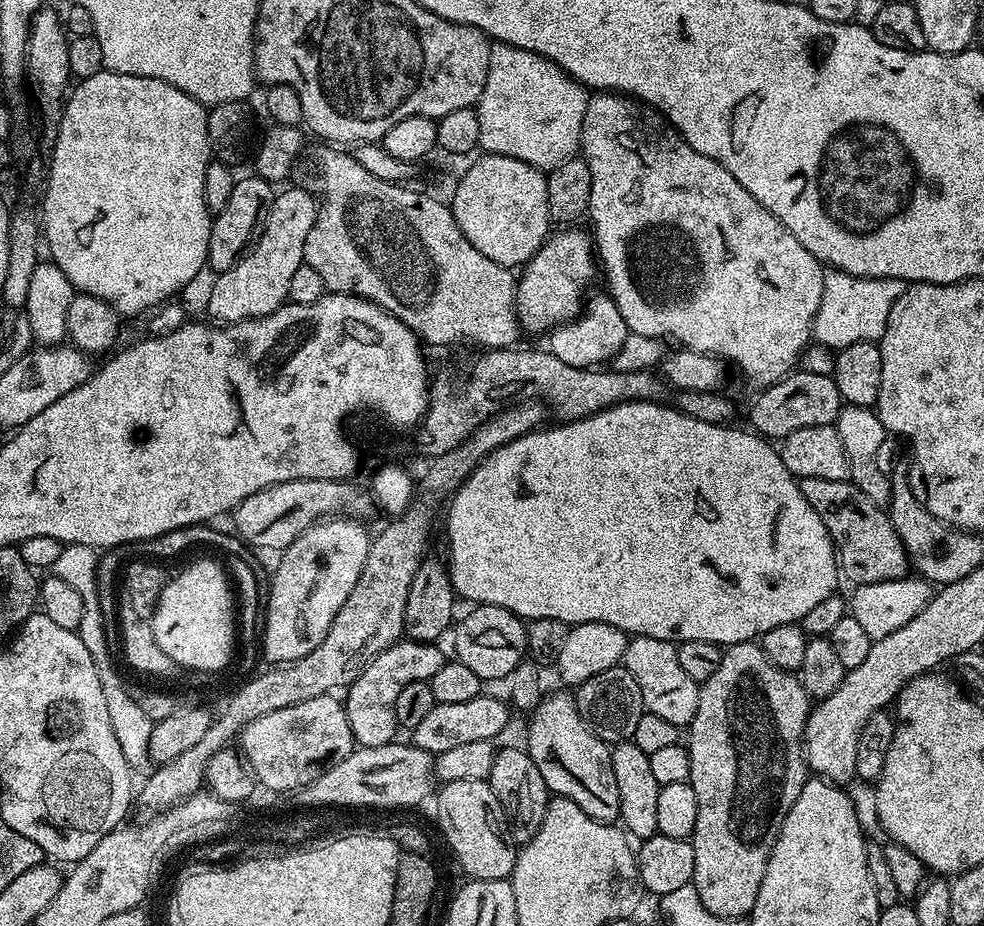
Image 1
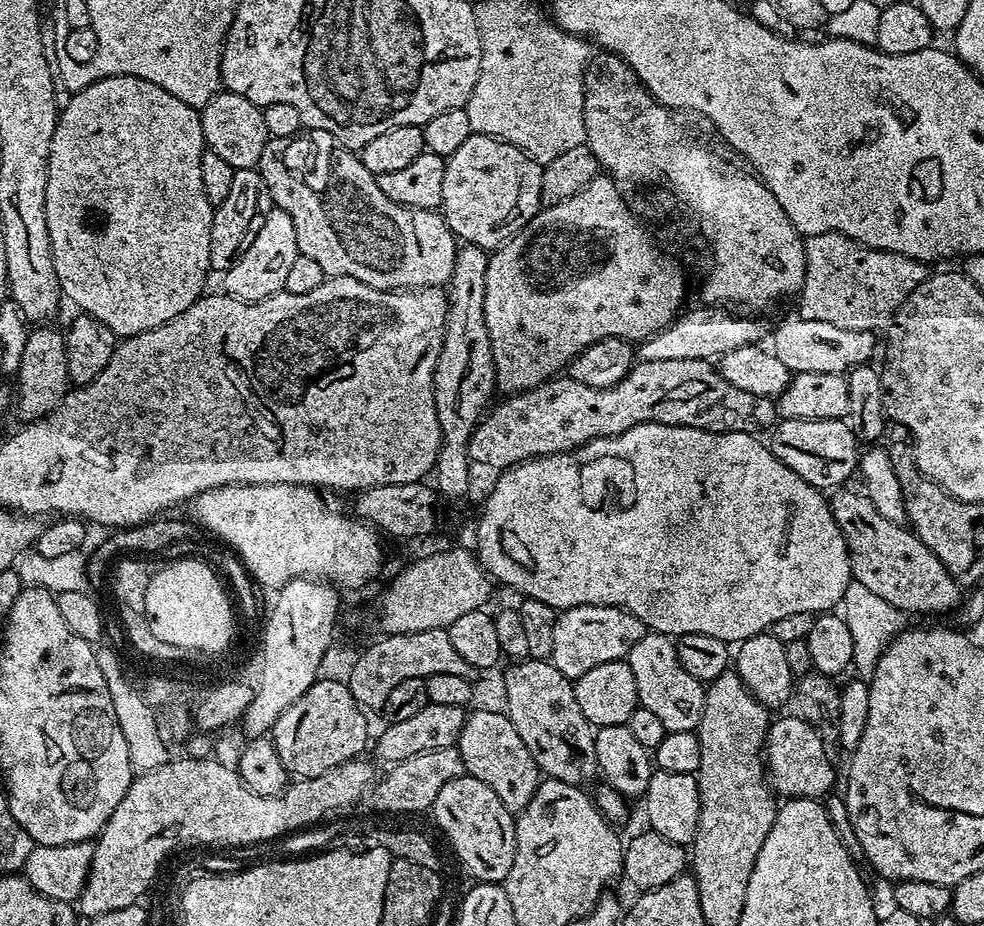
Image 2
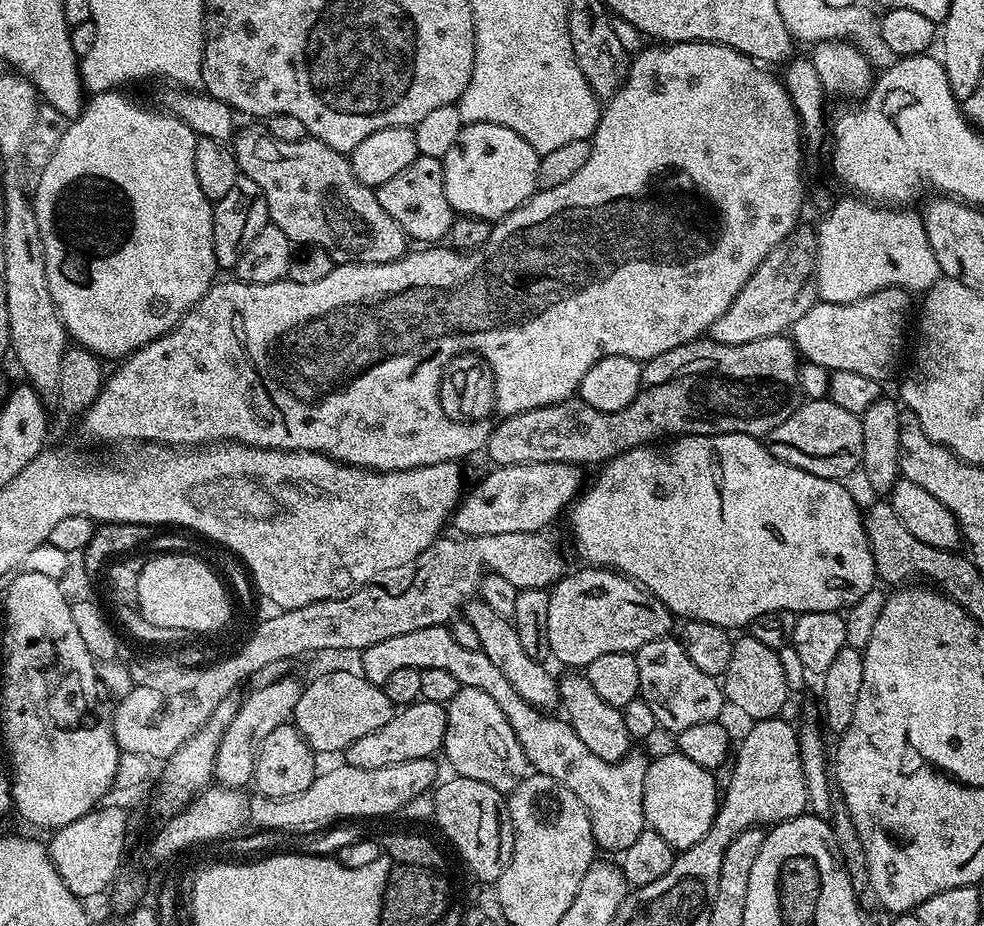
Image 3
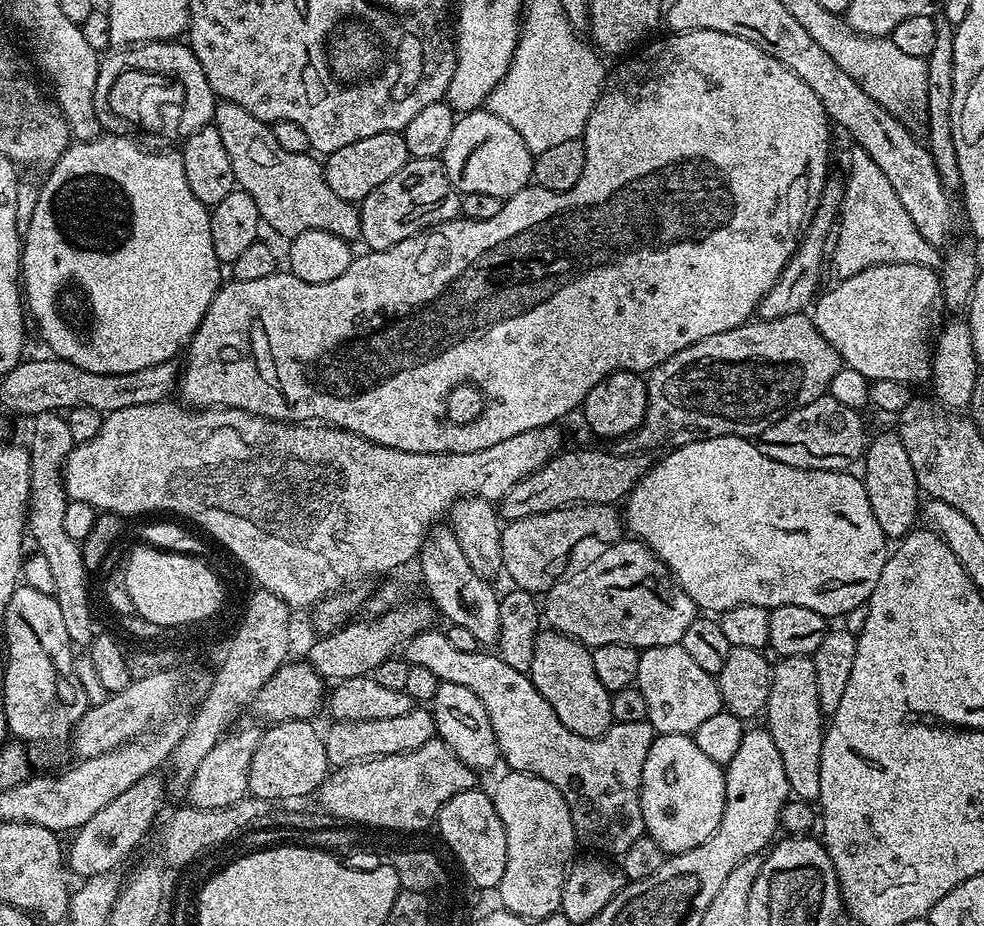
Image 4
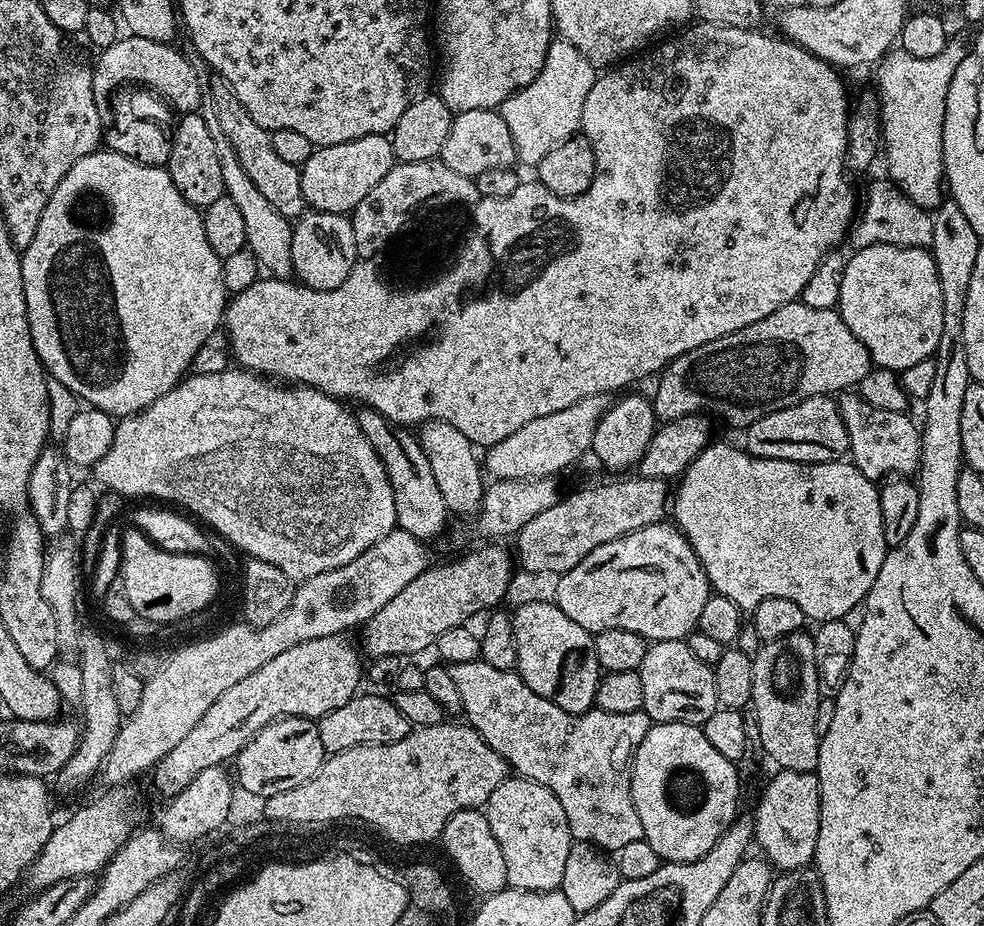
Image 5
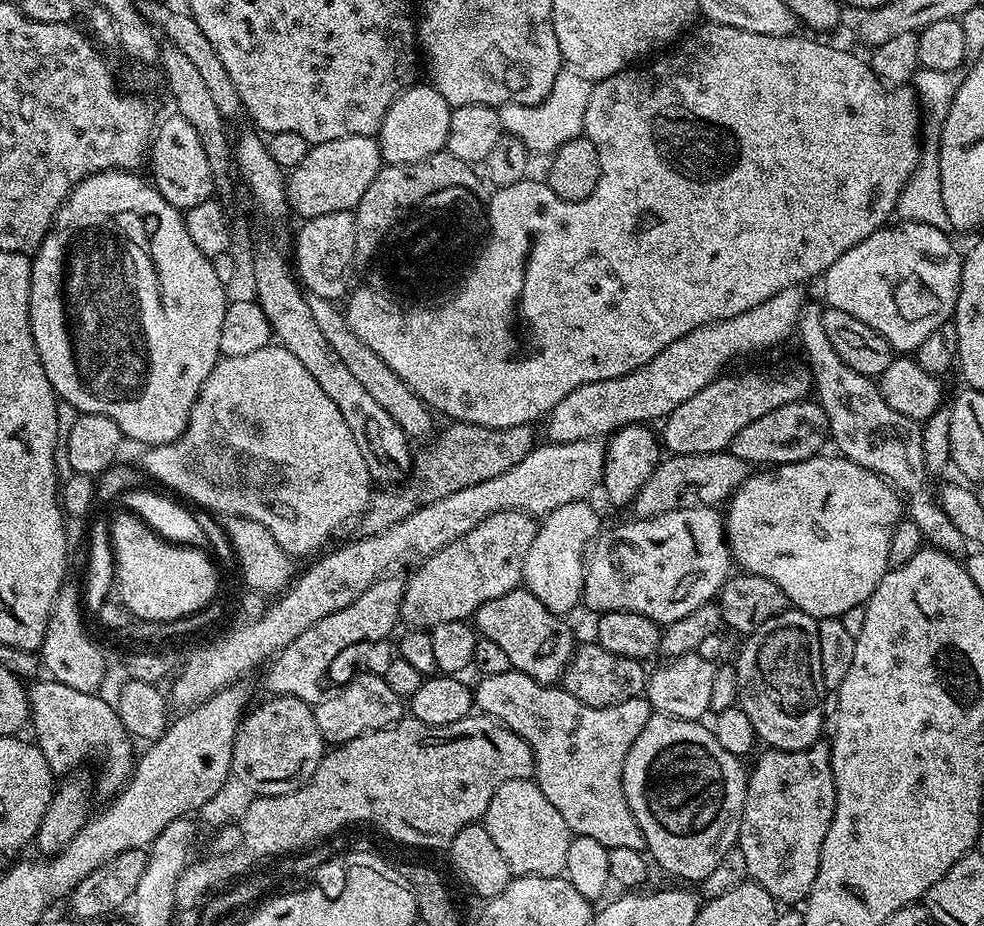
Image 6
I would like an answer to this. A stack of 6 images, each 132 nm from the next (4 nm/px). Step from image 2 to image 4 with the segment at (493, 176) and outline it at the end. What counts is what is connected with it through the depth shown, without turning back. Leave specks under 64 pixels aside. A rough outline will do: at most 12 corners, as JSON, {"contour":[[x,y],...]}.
{"contour":[[487,110],[457,119],[442,159],[461,194],[505,201],[534,154]]}

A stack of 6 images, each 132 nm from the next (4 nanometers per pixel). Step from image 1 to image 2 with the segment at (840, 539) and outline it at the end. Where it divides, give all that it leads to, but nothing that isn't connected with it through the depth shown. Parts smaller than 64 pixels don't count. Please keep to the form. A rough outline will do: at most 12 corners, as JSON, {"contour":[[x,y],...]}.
{"contour":[[863,491],[830,503],[853,580],[899,612],[959,609],[962,585]]}

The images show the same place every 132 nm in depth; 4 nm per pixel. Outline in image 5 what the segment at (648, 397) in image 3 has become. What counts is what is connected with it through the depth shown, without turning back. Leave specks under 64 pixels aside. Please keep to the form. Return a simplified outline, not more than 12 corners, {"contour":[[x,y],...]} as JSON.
{"contour":[[793,302],[671,360],[660,422],[746,430],[873,367],[836,308]]}

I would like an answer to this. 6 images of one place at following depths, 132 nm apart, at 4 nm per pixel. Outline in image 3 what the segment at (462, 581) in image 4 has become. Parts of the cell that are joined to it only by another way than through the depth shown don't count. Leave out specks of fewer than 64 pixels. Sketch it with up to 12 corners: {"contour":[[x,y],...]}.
{"contour":[[484,600],[464,605],[480,651],[534,708],[559,705],[560,685],[522,650],[516,625]]}

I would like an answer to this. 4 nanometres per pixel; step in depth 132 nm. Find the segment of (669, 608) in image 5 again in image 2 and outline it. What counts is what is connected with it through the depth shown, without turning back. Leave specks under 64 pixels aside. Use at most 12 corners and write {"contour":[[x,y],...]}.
{"contour":[[565,608],[552,664],[575,682],[625,659],[643,636],[625,608]]}

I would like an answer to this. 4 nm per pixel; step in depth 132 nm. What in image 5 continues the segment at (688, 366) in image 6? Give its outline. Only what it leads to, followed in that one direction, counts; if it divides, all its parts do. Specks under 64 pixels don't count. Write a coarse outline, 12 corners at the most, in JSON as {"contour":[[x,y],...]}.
{"contour":[[607,395],[526,422],[483,453],[493,481],[559,477],[589,455]]}

